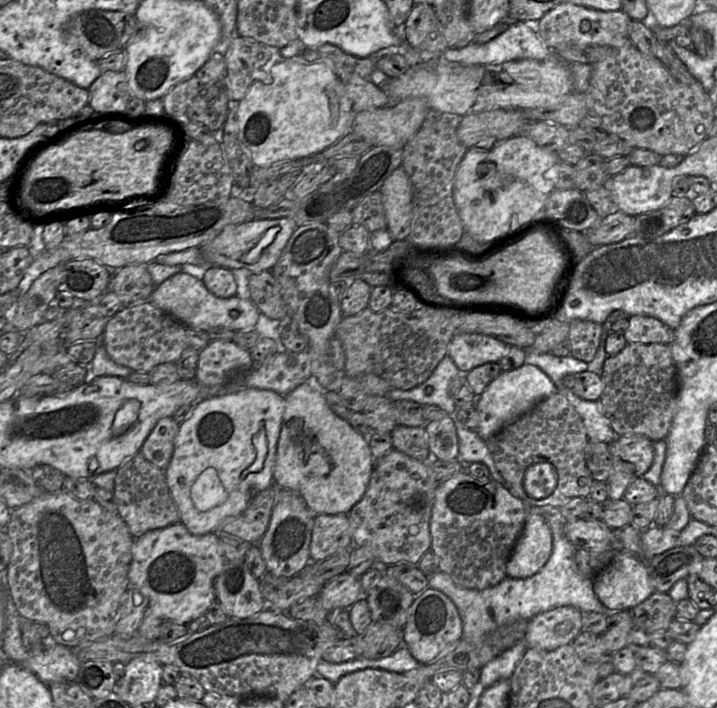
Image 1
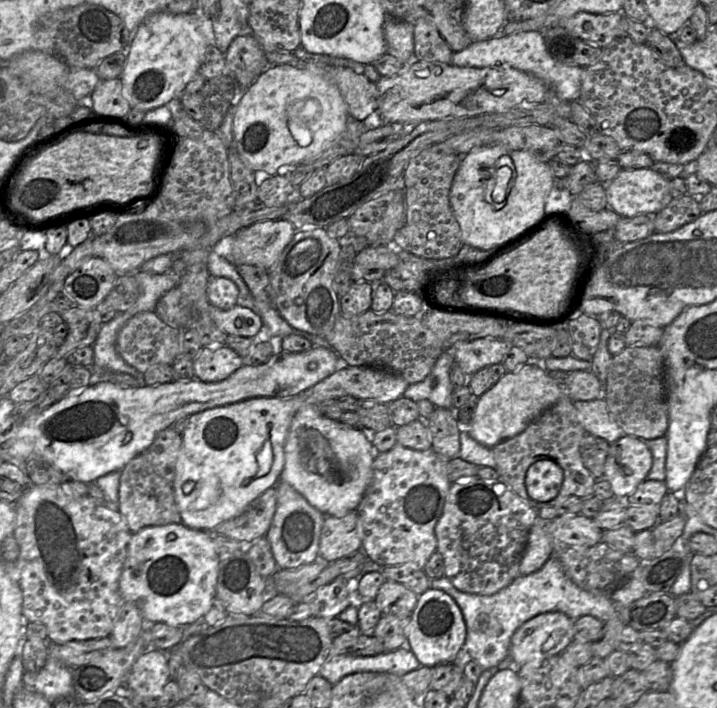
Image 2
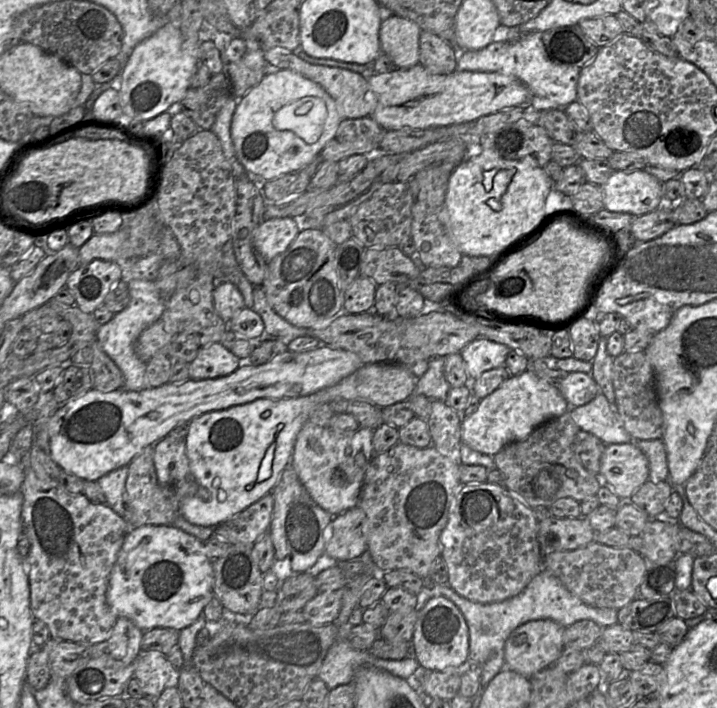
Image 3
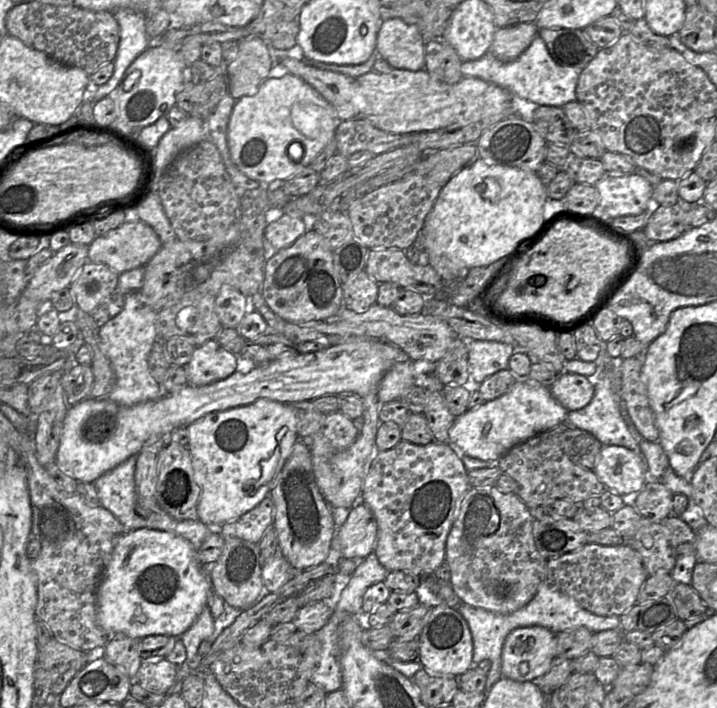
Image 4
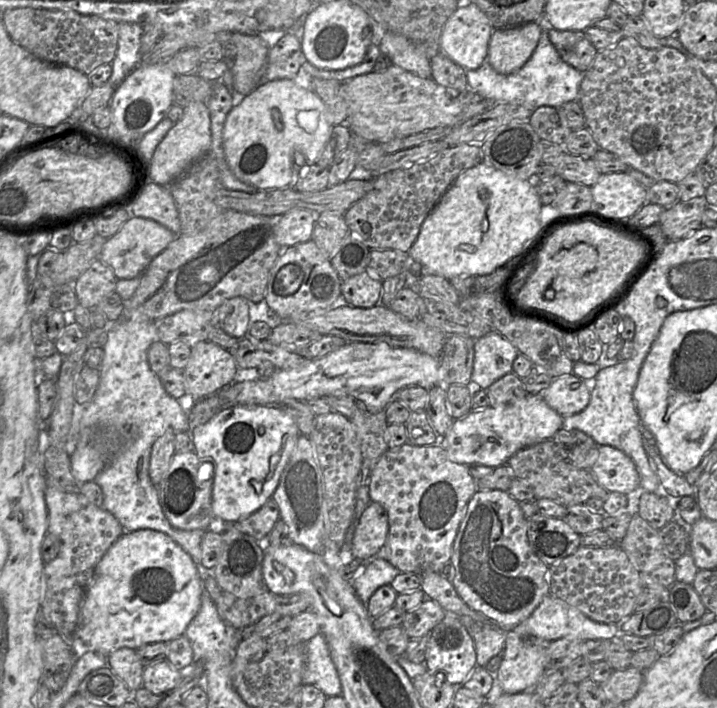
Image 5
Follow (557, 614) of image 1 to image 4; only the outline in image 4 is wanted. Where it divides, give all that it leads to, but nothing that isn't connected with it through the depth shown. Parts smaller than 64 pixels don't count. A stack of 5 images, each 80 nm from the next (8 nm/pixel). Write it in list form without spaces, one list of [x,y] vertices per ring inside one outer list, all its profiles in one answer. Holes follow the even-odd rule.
[[[542,626],[521,627],[506,637],[502,650],[502,677],[517,682],[543,676],[556,657],[557,634]]]

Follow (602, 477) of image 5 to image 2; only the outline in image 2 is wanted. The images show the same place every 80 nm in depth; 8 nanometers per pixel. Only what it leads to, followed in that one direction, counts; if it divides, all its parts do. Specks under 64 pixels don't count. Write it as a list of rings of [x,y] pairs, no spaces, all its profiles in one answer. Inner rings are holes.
[[[624,436],[610,444],[604,479],[610,483],[616,499],[627,499],[647,479],[653,463],[647,441]]]

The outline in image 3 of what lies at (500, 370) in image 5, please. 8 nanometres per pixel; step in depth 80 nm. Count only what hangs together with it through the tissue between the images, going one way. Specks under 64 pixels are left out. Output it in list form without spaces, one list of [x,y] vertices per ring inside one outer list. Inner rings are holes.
[[[478,337],[460,352],[470,379],[475,380],[485,371],[505,366],[511,349],[489,339]]]

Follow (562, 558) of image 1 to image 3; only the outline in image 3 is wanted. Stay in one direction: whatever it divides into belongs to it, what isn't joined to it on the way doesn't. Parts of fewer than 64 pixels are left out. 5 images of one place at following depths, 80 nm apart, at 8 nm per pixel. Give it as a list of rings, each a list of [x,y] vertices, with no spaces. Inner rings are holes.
[[[543,569],[518,595],[502,602],[482,604],[470,601],[457,594],[449,585],[436,587],[443,596],[453,602],[463,614],[469,631],[469,659],[483,665],[481,686],[484,689],[491,680],[505,668],[504,645],[513,630],[533,620],[552,620],[564,628],[581,620],[592,620],[605,628],[618,622],[617,610],[592,607],[571,594],[558,578]]]

